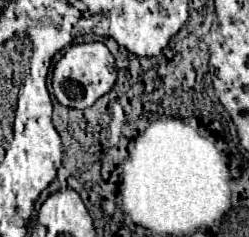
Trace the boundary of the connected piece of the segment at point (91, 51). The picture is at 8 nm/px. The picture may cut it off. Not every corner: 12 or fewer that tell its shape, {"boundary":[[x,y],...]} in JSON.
{"boundary":[[104,42],[72,44],[54,68],[60,104],[90,108],[118,70]]}

